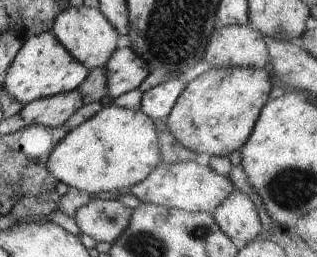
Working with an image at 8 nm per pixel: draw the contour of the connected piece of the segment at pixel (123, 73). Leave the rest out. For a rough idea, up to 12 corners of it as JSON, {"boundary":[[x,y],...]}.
{"boundary":[[130,46],[104,68],[113,99],[137,89],[151,71]]}

